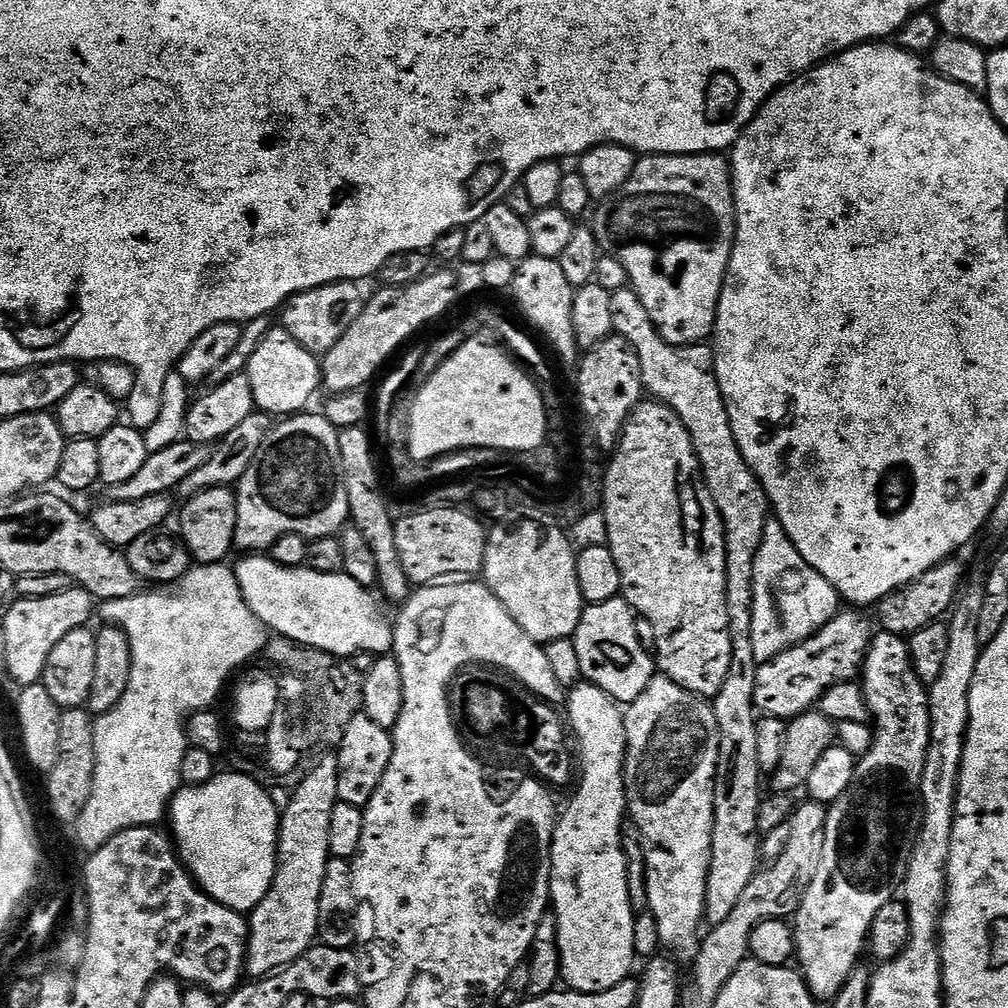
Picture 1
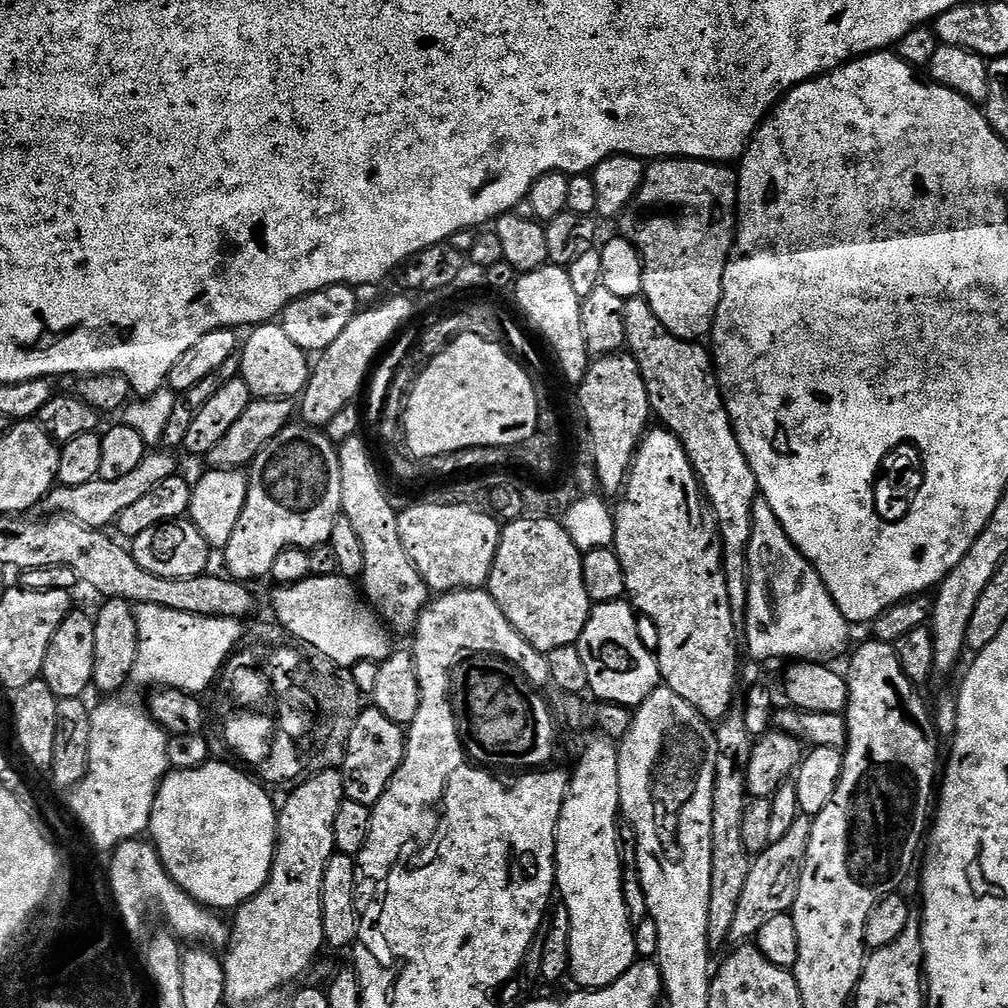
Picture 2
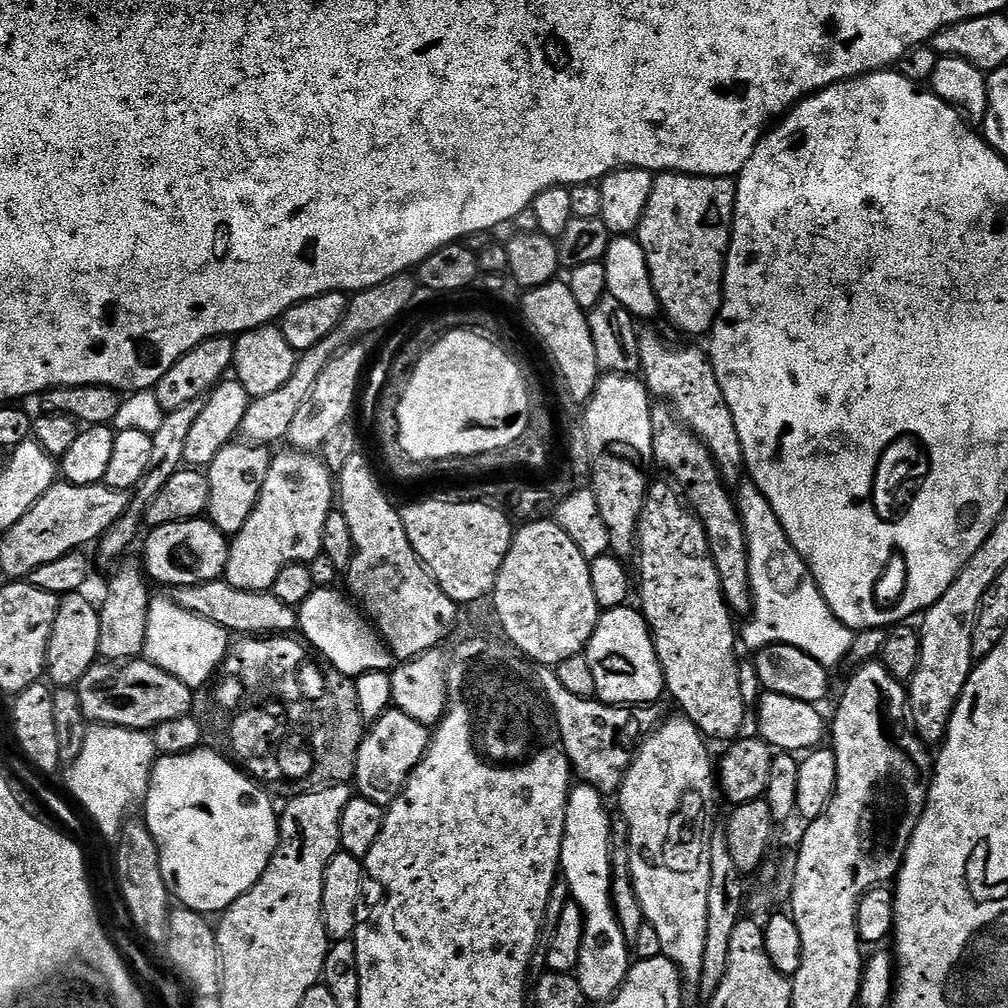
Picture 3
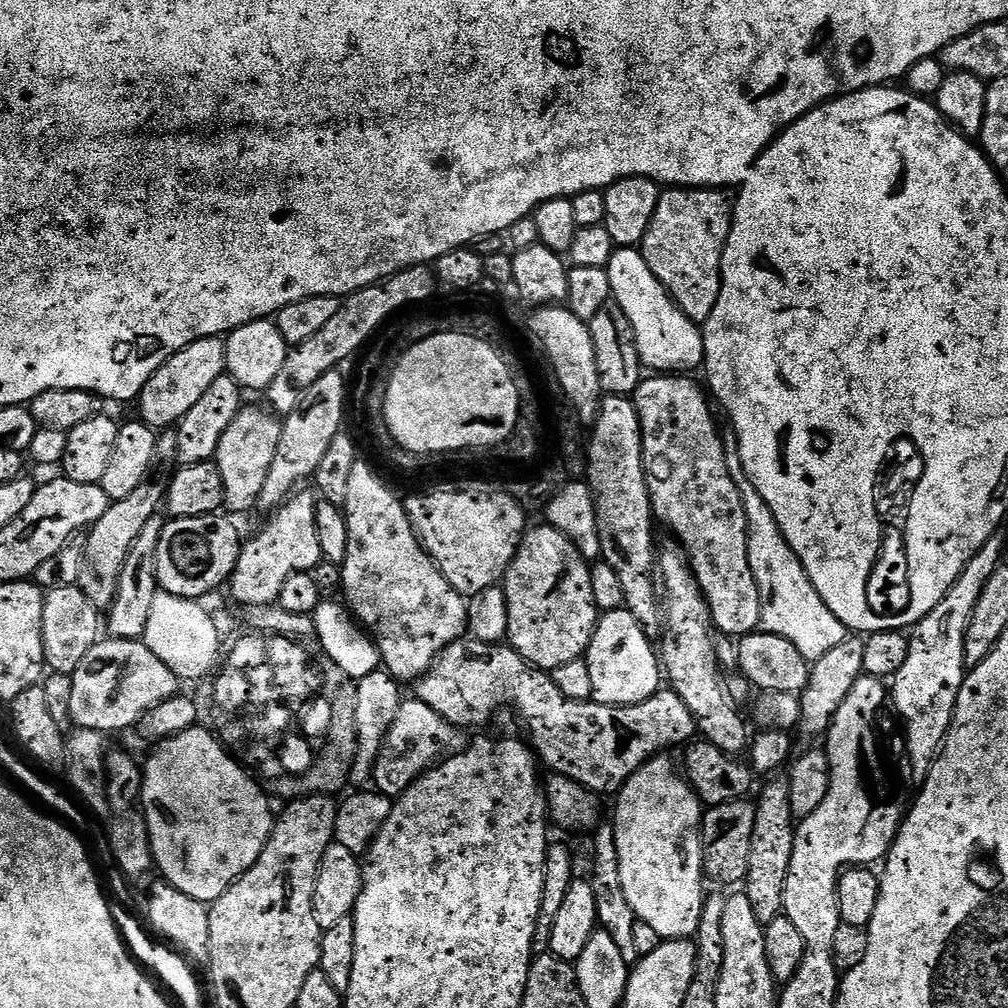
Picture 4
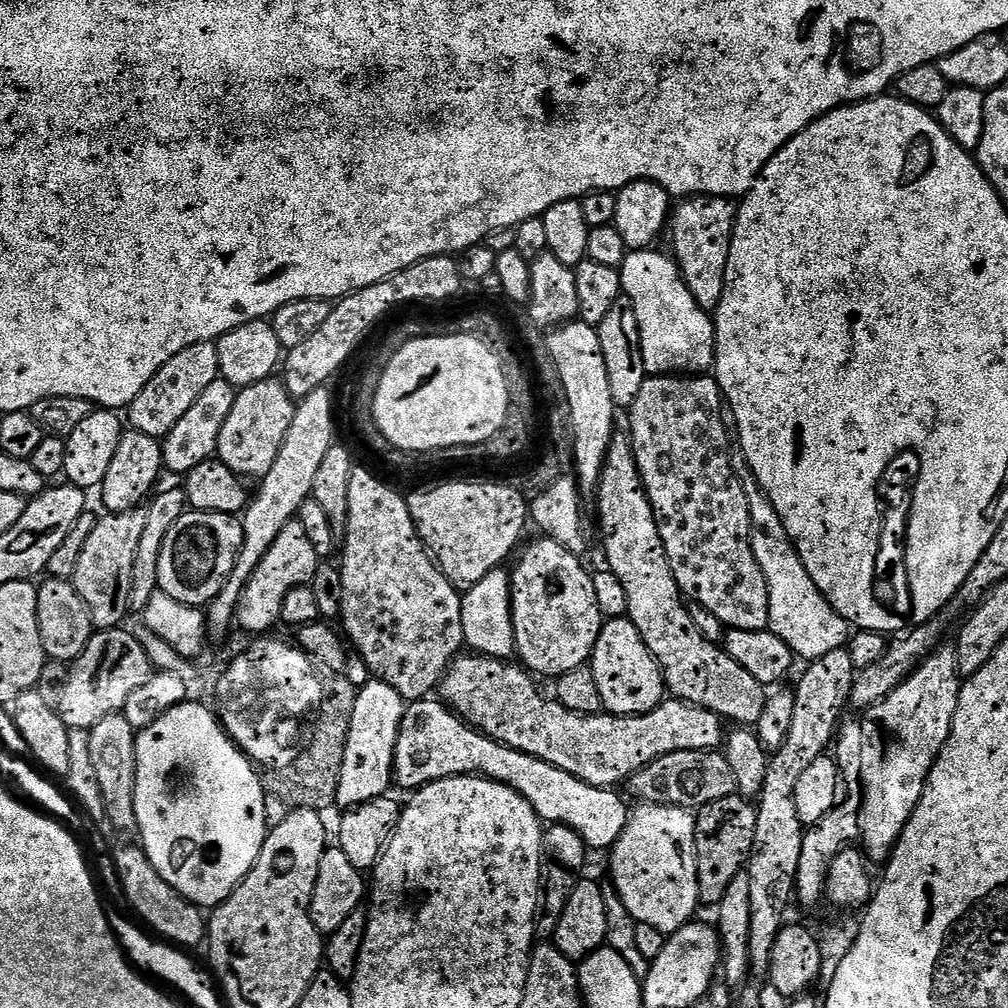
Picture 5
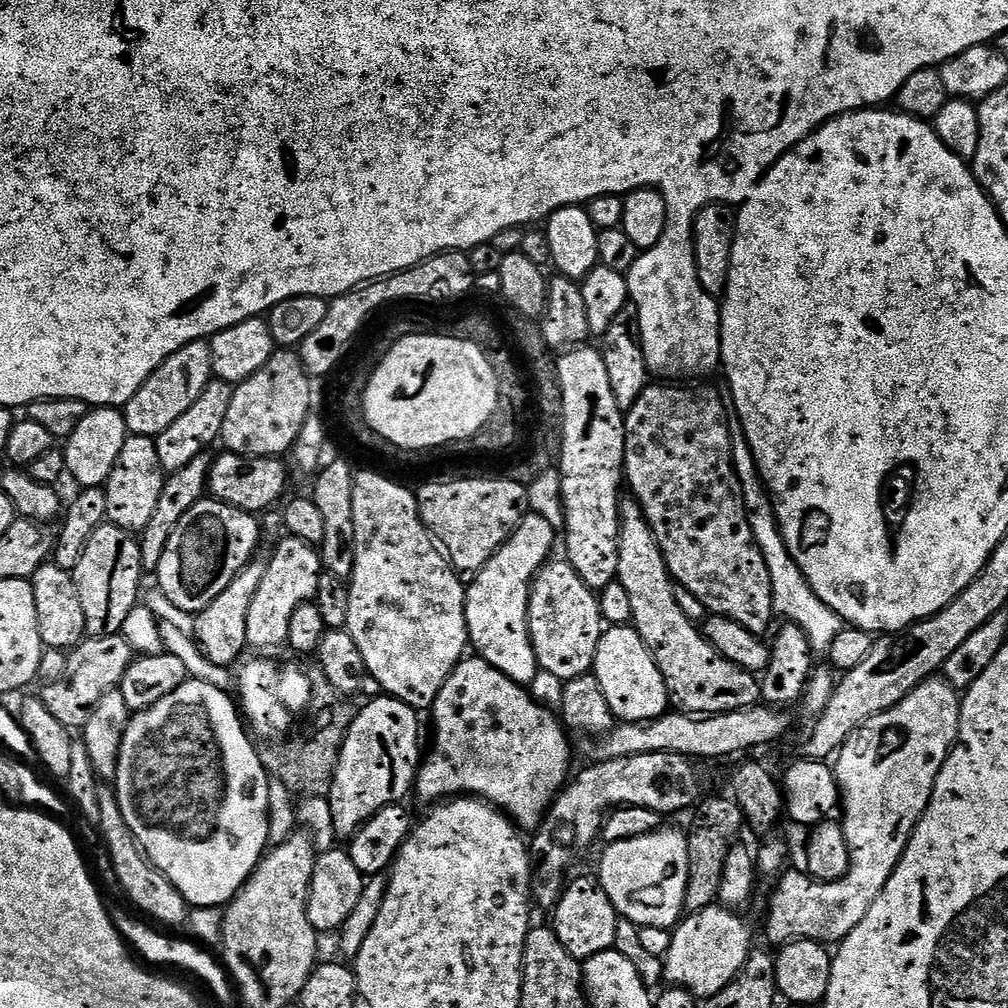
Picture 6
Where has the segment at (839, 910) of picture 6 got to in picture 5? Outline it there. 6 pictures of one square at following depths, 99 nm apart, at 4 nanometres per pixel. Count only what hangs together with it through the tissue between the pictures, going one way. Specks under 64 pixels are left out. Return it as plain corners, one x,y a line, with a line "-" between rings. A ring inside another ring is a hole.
944,646
933,652
882,703
871,709
870,715
880,720
888,735
884,748
869,743
860,759
860,778
864,788
862,844
873,861
887,861
922,798
930,770
952,729
961,683
956,653
951,647

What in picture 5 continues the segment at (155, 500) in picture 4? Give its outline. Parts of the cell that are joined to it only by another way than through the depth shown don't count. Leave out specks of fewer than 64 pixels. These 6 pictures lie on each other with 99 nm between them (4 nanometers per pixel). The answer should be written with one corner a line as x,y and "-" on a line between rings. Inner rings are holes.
147,507
132,508
128,512
109,511
96,521
86,546
82,546
82,558
78,558
78,570
71,576
82,602
87,606
93,629
118,628
130,616
130,590
134,586
134,558
138,558
138,538
146,531

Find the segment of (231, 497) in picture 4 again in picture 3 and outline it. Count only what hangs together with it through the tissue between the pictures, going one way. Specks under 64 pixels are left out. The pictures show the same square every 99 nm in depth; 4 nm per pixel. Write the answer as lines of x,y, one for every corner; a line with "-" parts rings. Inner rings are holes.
247,442
227,444
214,457
206,469
210,482
210,502
208,503
207,519
219,532
231,538
242,526
246,526
246,518
254,510
262,494
262,482
266,482
266,470
270,470
273,453
267,447

